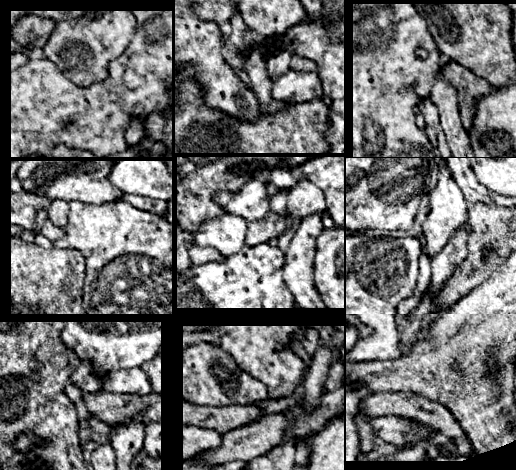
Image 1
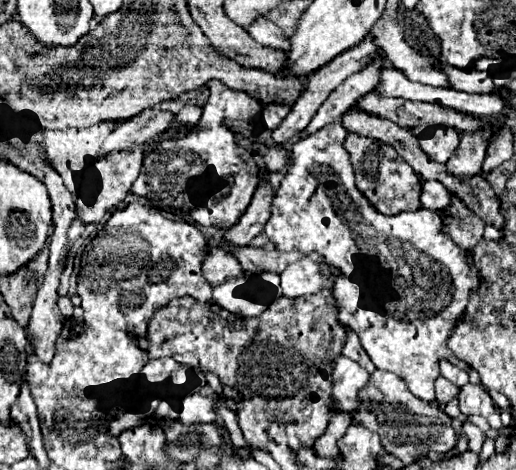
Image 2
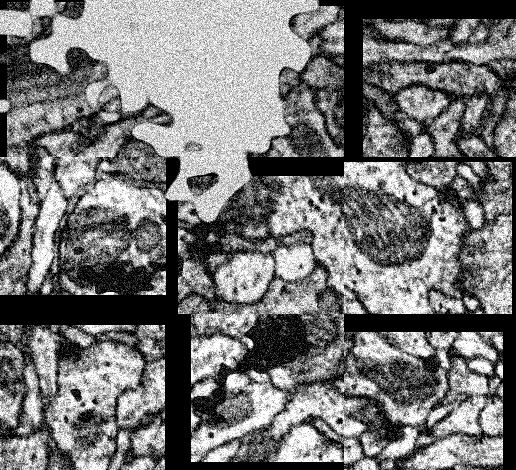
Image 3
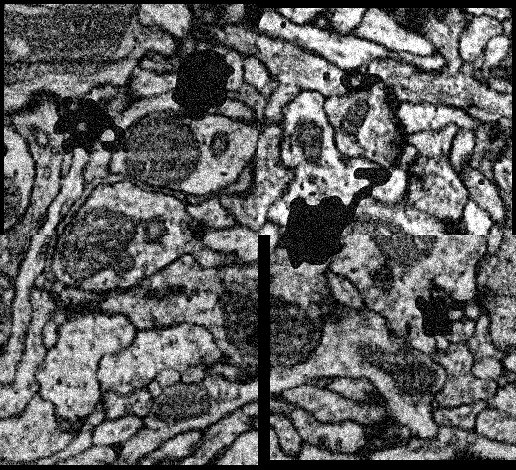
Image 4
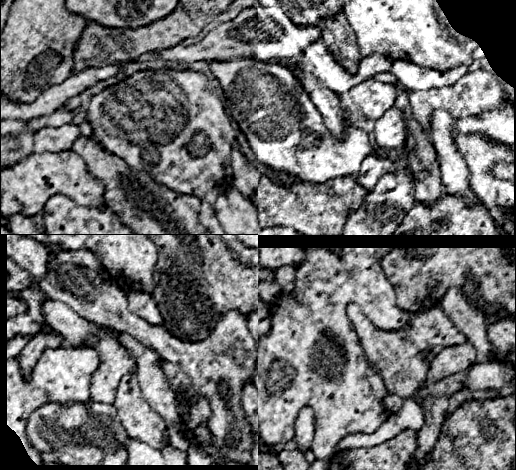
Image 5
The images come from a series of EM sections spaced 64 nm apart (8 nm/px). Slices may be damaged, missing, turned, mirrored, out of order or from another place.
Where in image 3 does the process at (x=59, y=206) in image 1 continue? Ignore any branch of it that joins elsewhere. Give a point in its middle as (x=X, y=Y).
(x=441, y=338)

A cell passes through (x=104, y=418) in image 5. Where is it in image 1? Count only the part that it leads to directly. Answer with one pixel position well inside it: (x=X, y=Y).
(x=79, y=46)

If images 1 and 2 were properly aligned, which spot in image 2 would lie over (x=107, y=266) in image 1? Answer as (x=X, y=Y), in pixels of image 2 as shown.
(x=424, y=321)

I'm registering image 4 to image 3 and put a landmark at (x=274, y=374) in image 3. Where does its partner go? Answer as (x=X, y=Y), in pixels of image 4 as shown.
(x=234, y=374)

